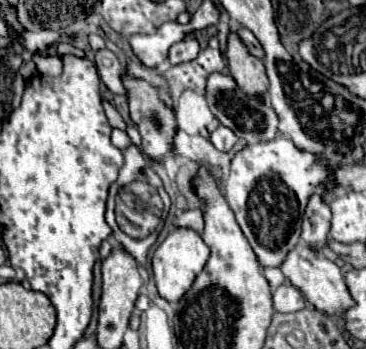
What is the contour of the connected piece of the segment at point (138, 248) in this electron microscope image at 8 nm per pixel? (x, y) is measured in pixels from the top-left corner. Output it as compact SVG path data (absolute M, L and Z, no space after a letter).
M108 202L108 208L106 208L106 222L108 222L110 228L112 228L114 240L116 240L126 252L130 252L130 254L136 258L136 262L142 266L142 264L146 262L148 248L156 242L156 234L150 234L150 236L146 236L146 238L142 238L142 240L136 240L136 238L126 236L126 234L118 228L118 224L116 224L116 218L114 218L114 204L112 204L112 202Z

